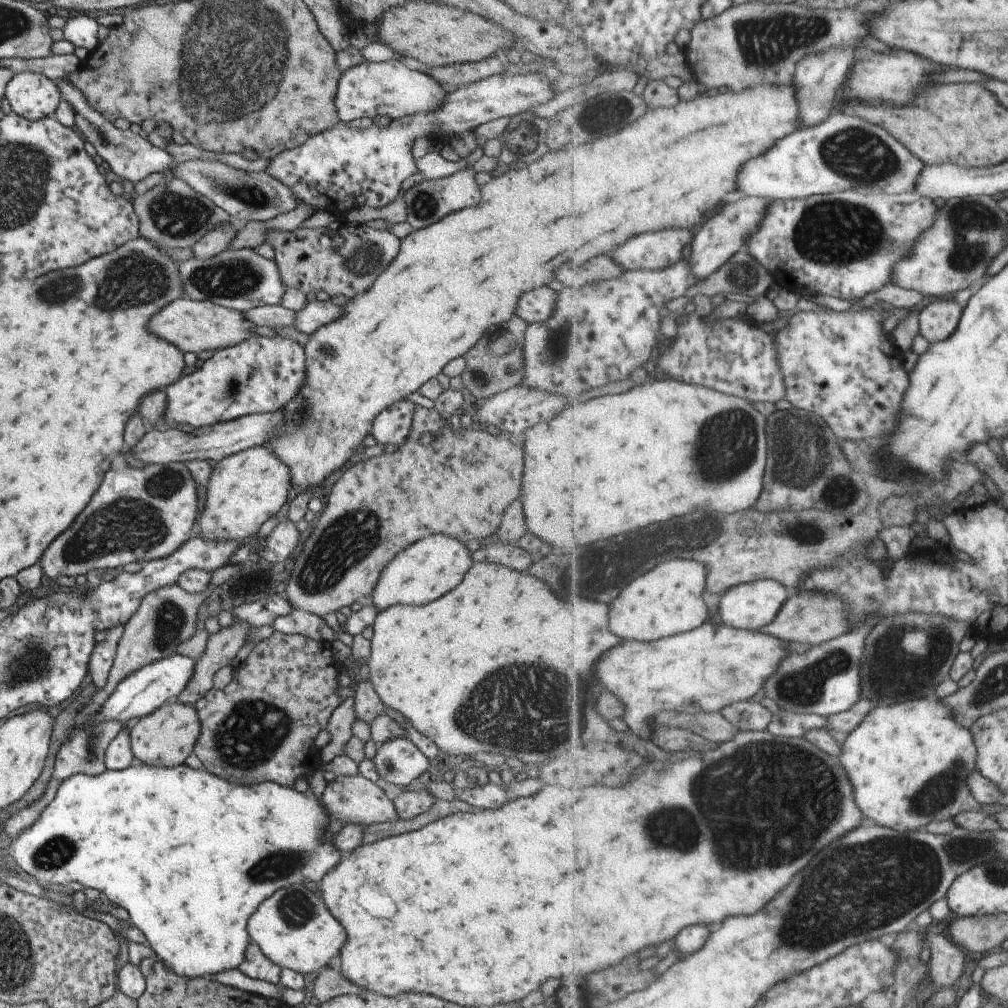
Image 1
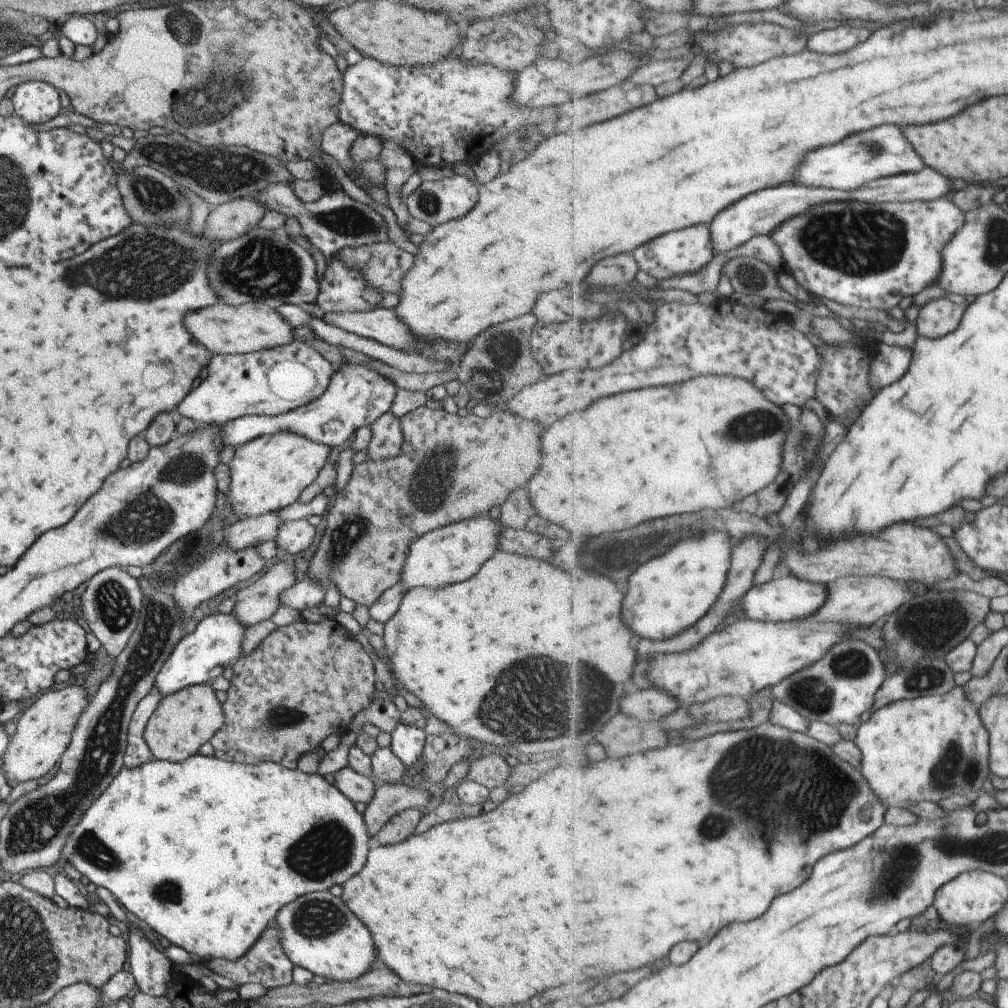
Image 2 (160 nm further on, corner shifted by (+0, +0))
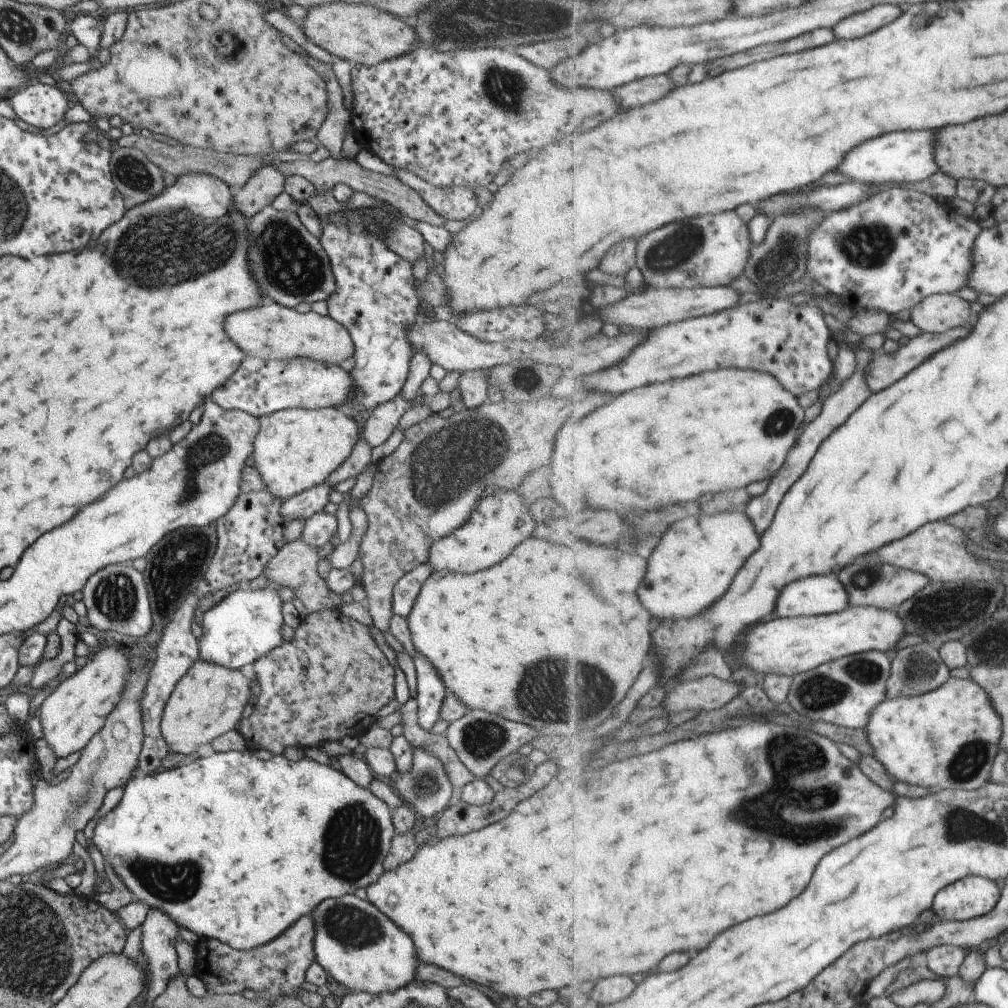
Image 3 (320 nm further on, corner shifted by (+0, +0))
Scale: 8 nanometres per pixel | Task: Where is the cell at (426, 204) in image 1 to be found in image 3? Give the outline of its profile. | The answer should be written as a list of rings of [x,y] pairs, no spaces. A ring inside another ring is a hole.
[[[395,169],[393,177],[418,192],[422,201],[445,220],[463,220],[463,218],[471,216],[471,212],[477,208],[477,198],[469,187],[461,185],[452,187],[433,186],[403,169]]]

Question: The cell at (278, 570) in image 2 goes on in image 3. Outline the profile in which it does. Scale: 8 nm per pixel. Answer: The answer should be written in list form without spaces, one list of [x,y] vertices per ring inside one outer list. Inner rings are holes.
[[[299,537],[294,538],[292,541],[285,543],[273,556],[272,559],[267,563],[264,569],[264,574],[261,577],[267,578],[278,582],[281,585],[279,590],[283,590],[286,593],[287,599],[298,598],[301,600],[306,608],[307,613],[314,613],[316,611],[322,611],[324,609],[340,609],[344,602],[341,600],[340,594],[336,594],[326,587],[326,582],[319,577],[317,573],[317,546],[306,543]]]

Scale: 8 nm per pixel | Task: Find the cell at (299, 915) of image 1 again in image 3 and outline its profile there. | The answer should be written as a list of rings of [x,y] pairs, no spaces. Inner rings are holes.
[[[355,895],[325,899],[309,915],[314,922],[314,961],[338,982],[344,992],[380,995],[415,981],[419,960],[411,938],[367,899]]]

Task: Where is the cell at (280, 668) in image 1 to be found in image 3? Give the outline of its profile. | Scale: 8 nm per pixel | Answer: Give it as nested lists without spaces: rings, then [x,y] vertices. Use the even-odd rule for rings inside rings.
[[[324,609],[305,615],[295,637],[255,659],[254,676],[261,688],[257,703],[248,718],[236,725],[248,747],[268,750],[281,755],[287,746],[298,749],[316,747],[319,742],[339,741],[344,736],[358,737],[376,720],[375,714],[394,699],[393,667],[381,653],[369,633],[369,627],[351,617],[343,617],[340,609]]]

